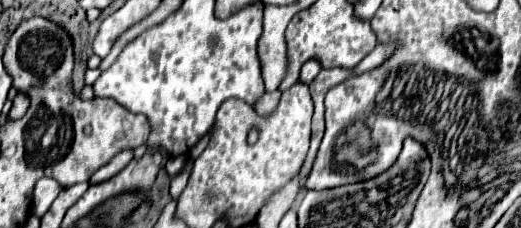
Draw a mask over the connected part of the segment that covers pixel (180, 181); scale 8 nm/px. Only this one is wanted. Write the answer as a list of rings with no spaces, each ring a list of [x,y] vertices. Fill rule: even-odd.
[[[191,160],[191,164],[189,164],[179,176],[175,176],[175,178],[171,180],[171,196],[173,196],[175,200],[181,196],[183,188],[187,186],[187,180],[189,180],[189,176],[191,176],[191,170],[193,170],[193,160]]]

